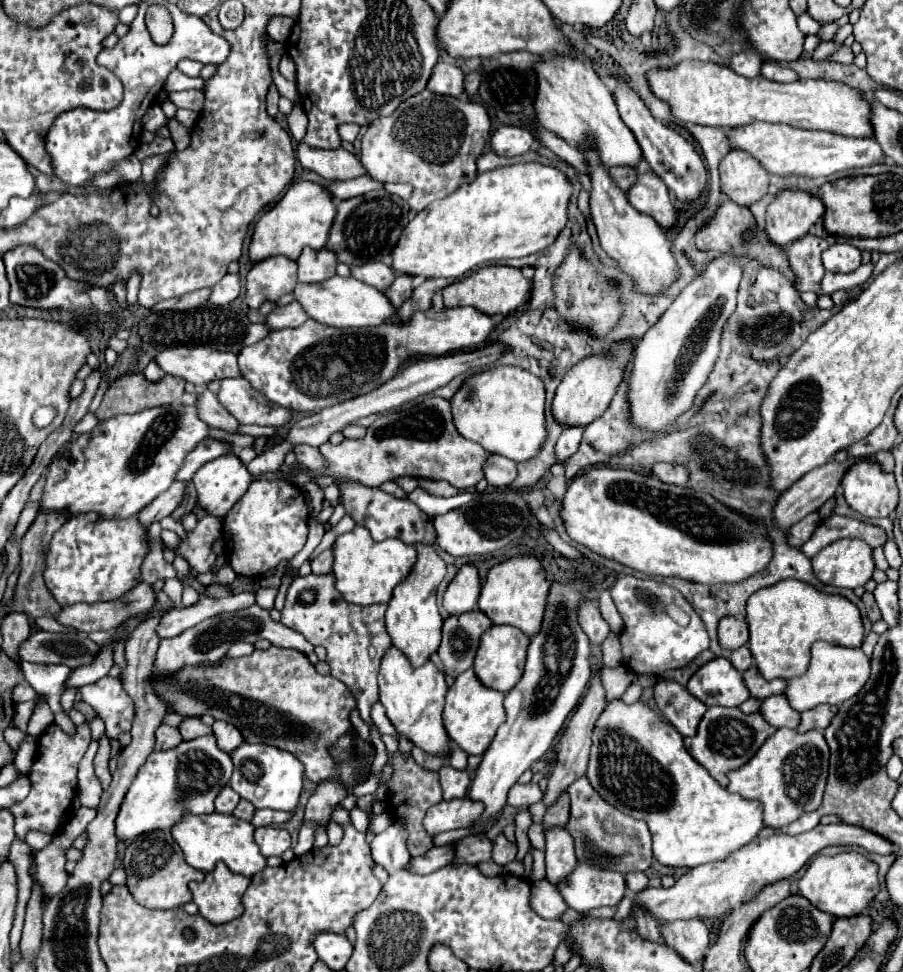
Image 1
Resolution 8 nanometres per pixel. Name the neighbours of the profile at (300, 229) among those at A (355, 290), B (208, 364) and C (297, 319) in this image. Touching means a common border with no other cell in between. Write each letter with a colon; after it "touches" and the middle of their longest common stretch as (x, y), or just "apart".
A: apart
B: apart
C: apart

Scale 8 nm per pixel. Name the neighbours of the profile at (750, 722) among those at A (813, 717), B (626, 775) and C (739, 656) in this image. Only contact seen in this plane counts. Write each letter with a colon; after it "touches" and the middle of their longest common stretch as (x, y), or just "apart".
A: apart
B: touches (701, 765)
C: apart

